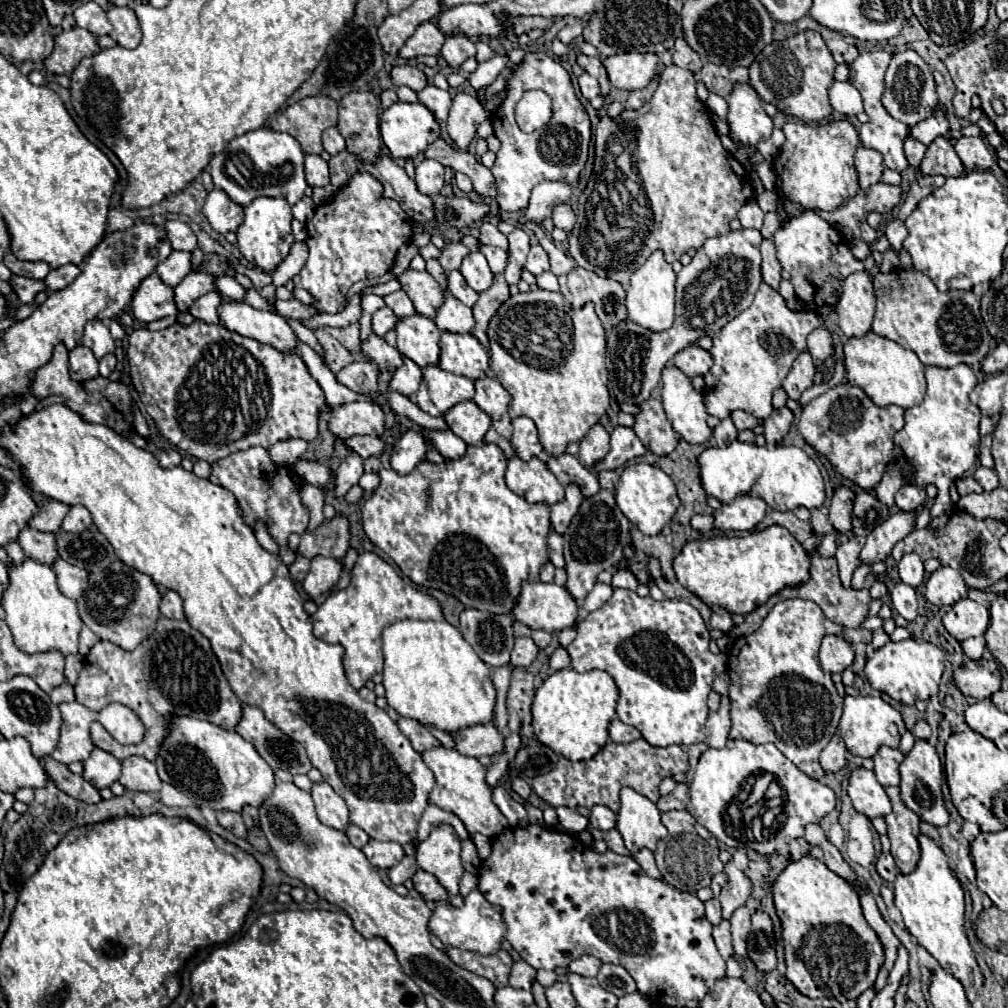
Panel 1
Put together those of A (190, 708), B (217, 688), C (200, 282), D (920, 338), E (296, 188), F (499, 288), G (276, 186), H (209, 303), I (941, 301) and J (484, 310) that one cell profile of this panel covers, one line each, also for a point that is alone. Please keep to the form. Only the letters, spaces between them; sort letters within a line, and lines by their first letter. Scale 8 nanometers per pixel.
A B
C
D I
E G
F J
H

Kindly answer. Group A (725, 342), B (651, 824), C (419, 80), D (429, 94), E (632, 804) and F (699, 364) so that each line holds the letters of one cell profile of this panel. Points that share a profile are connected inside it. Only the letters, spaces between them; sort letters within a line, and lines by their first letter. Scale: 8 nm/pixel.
A
B E
C
D
F

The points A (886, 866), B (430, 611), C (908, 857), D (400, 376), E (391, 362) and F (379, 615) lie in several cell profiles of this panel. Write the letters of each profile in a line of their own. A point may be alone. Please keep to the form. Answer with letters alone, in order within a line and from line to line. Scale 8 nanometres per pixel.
A
B F
C
D
E

